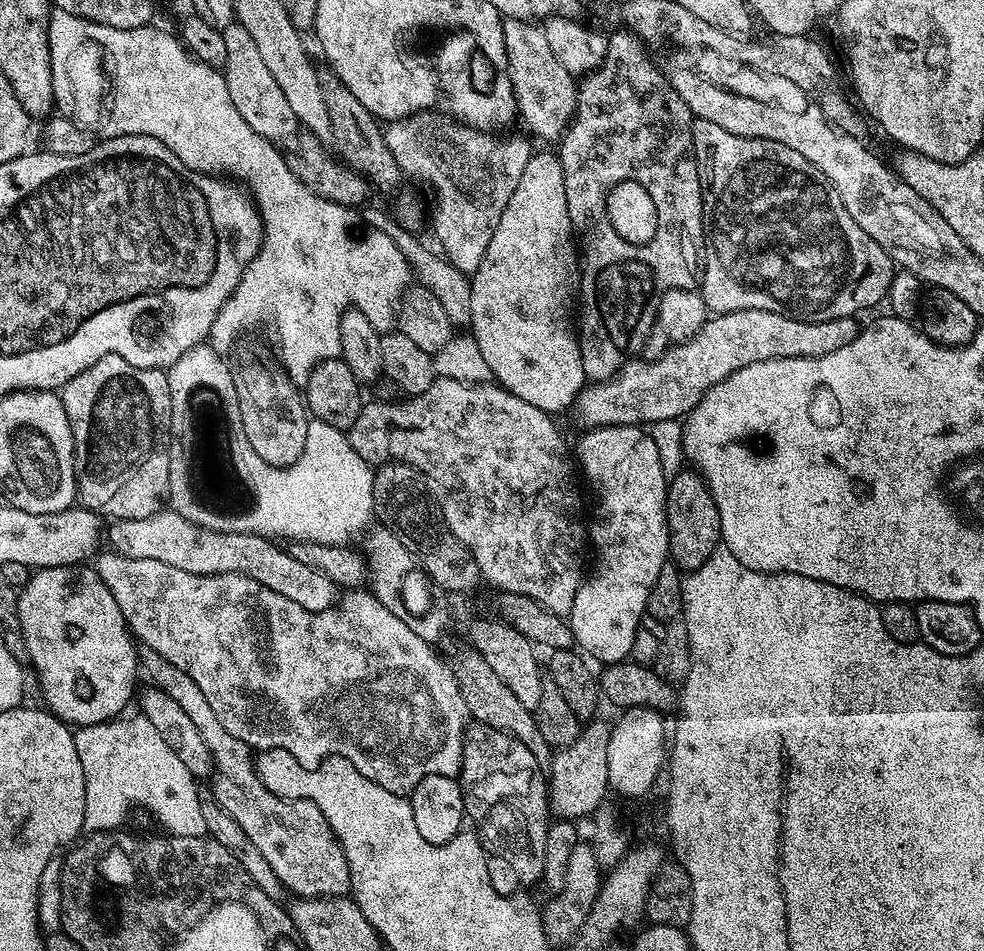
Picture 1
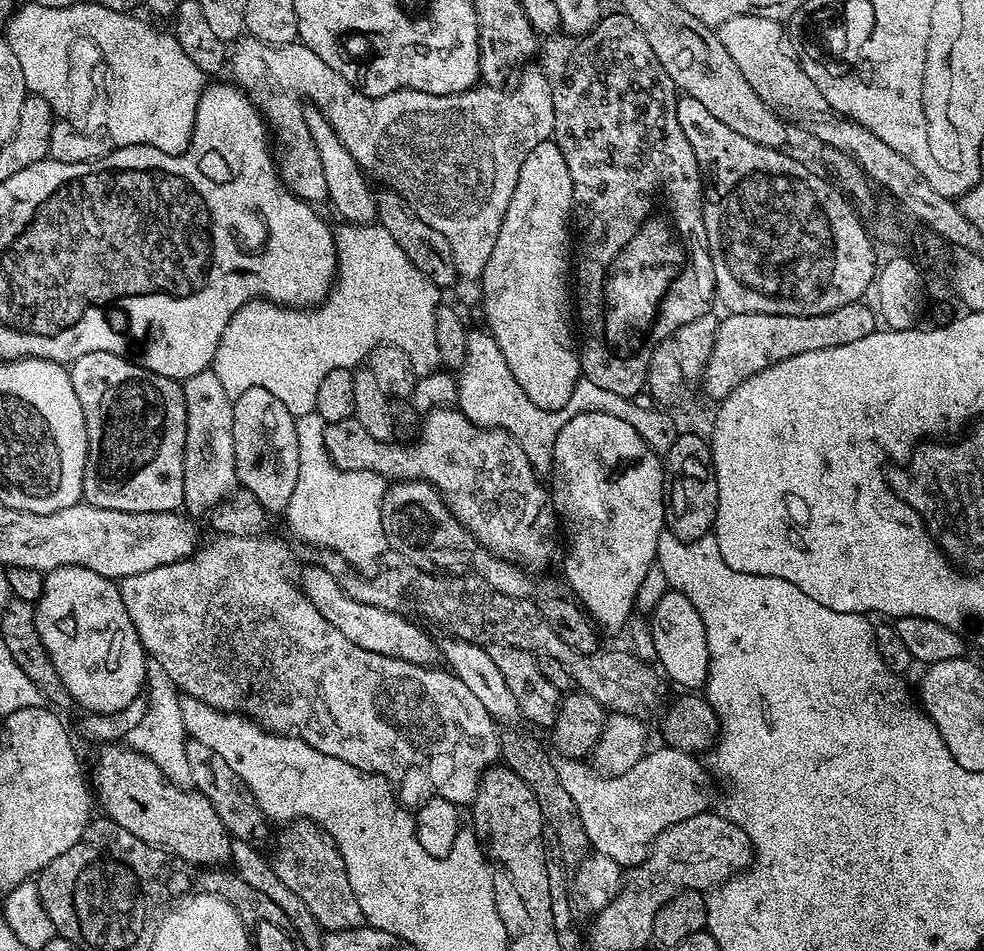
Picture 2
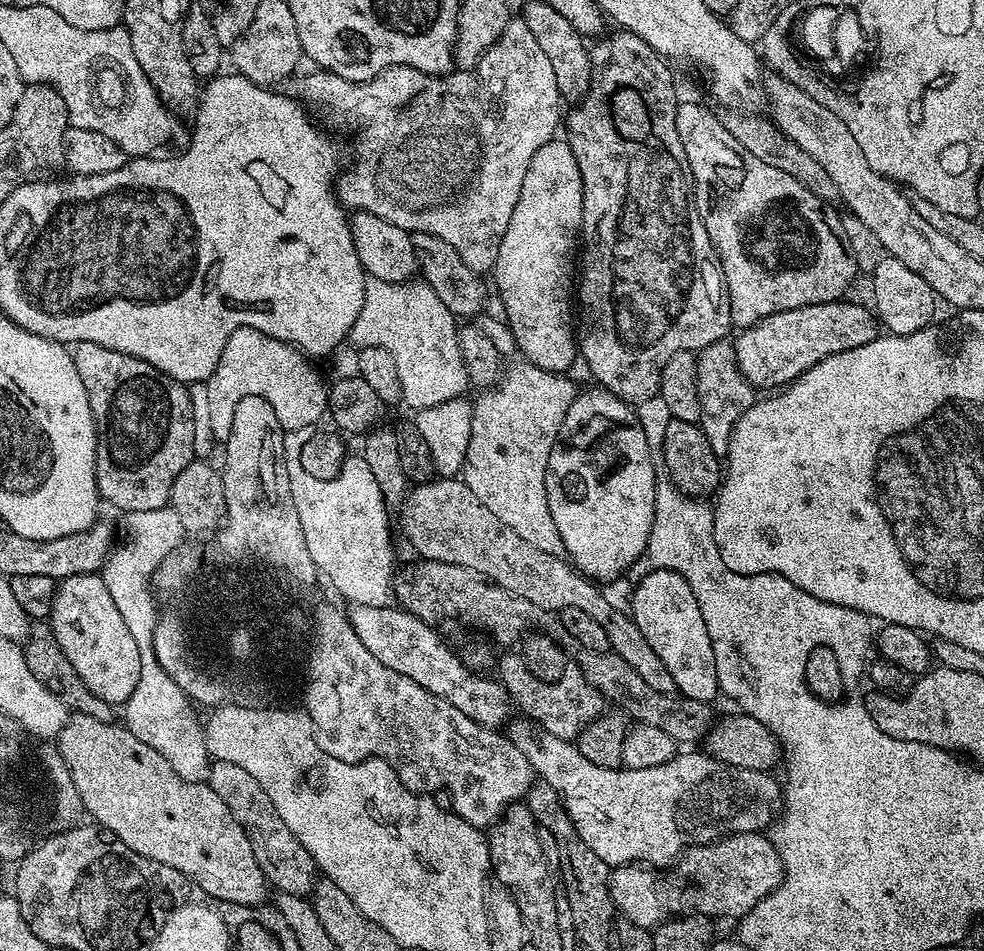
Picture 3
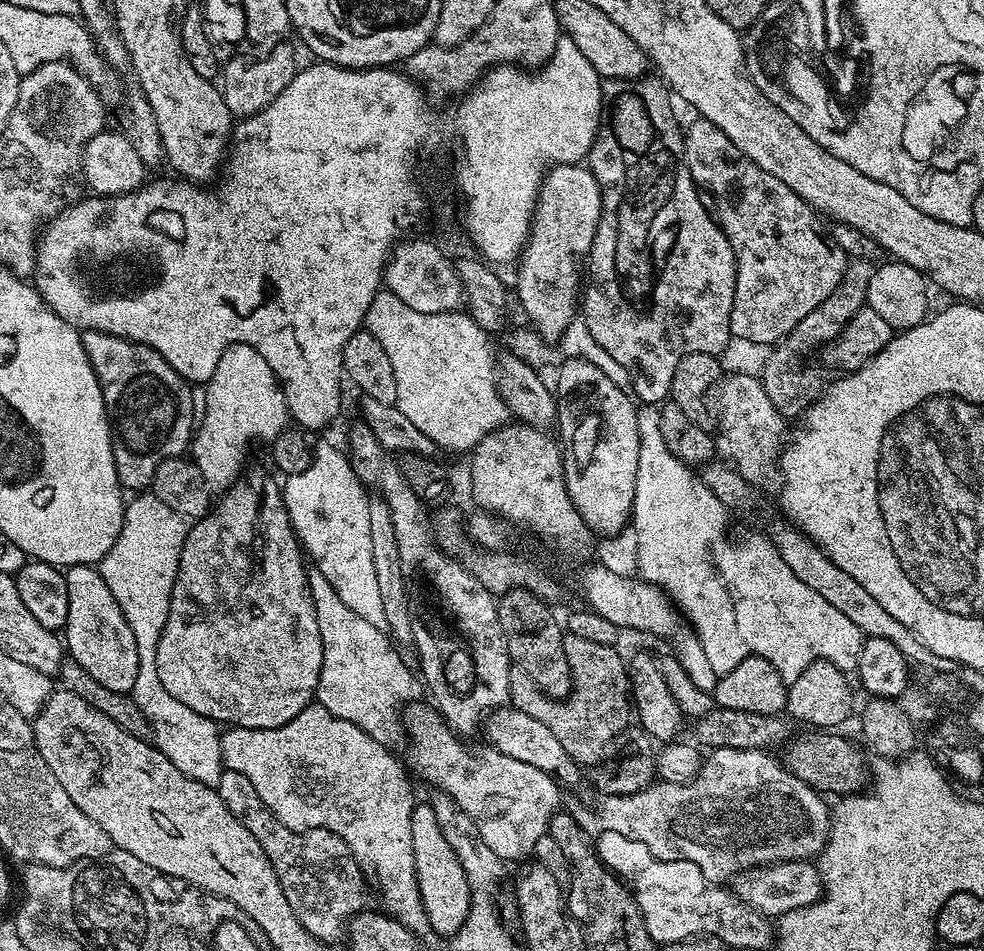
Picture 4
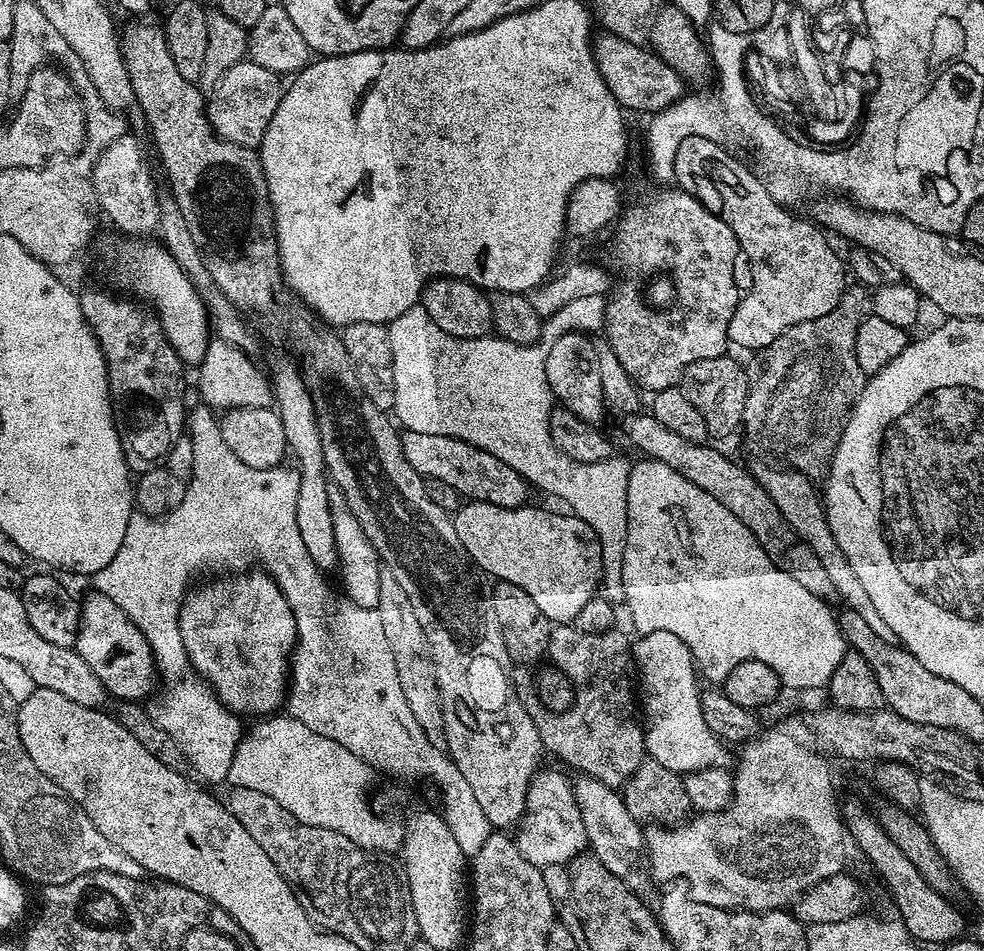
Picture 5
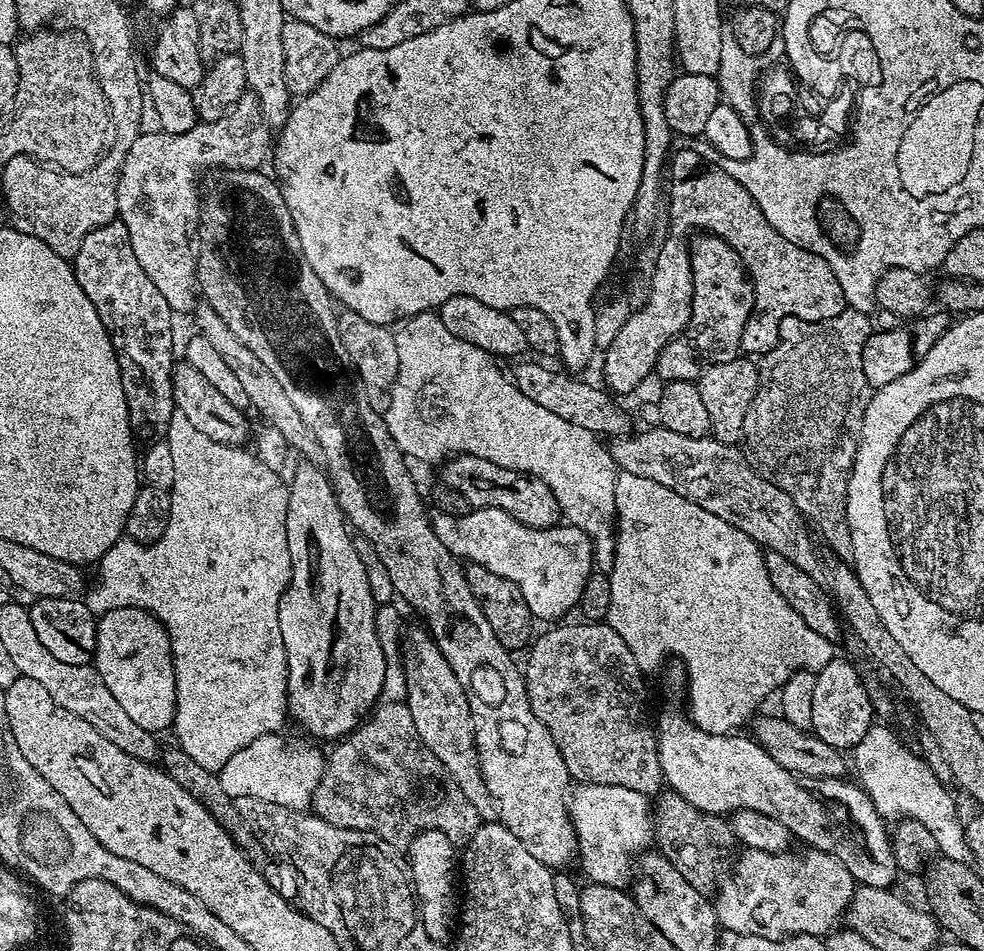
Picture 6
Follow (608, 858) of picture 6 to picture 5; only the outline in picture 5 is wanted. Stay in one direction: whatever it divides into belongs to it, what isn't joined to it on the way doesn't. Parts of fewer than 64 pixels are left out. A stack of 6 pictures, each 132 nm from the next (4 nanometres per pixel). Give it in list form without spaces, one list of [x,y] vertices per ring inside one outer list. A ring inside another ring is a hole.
[[[537,771],[530,782],[524,816],[514,836],[518,850],[540,869],[547,864],[571,865],[572,860],[588,848],[586,826],[582,824],[573,781],[560,772],[544,771]]]

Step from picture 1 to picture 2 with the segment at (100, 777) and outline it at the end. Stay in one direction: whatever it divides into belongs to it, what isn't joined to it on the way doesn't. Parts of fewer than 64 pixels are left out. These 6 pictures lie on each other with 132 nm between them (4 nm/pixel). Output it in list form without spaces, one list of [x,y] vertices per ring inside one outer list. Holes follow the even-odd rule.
[[[159,670],[151,673],[150,692],[151,688],[152,696],[150,695],[148,712],[142,714],[142,722],[138,722],[138,726],[134,726],[134,730],[128,732],[127,747],[150,758],[154,762],[154,766],[158,766],[158,770],[162,770],[165,780],[169,780],[179,788],[191,789],[190,761],[186,759],[186,746],[190,737],[182,720],[180,696],[170,677]]]

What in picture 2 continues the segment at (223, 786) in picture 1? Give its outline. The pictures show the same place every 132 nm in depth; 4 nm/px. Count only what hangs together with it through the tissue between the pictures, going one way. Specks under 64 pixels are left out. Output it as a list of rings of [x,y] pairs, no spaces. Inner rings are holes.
[[[293,820],[285,823],[276,840],[276,853],[270,856],[274,874],[290,886],[306,902],[322,929],[328,932],[363,928],[366,921],[362,906],[350,890],[350,878],[346,874],[346,862],[336,845],[336,839],[313,820]]]

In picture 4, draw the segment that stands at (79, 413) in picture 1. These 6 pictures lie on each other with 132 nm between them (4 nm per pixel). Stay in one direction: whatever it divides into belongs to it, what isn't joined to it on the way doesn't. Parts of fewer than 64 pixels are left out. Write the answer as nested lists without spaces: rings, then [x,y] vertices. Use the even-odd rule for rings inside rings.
[[[85,331],[80,341],[104,395],[120,483],[128,490],[147,489],[162,462],[183,457],[189,451],[194,435],[193,389],[150,346],[105,332]]]

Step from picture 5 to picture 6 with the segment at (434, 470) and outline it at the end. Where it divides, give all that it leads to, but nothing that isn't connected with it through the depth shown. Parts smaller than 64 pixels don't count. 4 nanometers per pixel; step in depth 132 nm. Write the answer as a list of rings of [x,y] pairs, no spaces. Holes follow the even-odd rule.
[[[462,452],[443,461],[439,468],[442,483],[460,492],[472,508],[501,508],[531,528],[555,528],[561,523],[558,498],[554,498],[550,486],[536,476],[528,476],[518,470],[506,470],[506,466],[498,466],[498,462],[490,462],[475,452]]]

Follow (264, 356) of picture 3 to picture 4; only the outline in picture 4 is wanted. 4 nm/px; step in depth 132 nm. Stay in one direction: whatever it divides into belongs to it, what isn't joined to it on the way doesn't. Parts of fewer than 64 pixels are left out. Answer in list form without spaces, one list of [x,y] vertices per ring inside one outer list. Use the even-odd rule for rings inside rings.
[[[232,344],[229,348],[225,348],[222,358],[216,360],[214,374],[208,377],[208,383],[203,392],[204,417],[201,420],[199,417],[198,431],[193,435],[190,445],[190,459],[202,474],[209,493],[224,494],[237,479],[238,473],[236,471],[240,468],[240,459],[243,458],[248,443],[255,436],[275,438],[289,427],[288,407],[284,389],[276,375],[270,370],[266,358],[262,358],[262,354],[258,354],[258,350],[245,344]]]

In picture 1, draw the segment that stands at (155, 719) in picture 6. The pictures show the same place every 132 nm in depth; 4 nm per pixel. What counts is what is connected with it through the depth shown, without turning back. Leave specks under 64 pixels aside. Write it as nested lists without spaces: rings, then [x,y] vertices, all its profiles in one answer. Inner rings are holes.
[[[54,566],[33,571],[29,575],[26,586],[18,592],[18,618],[24,631],[24,645],[28,651],[28,660],[36,671],[36,680],[40,683],[40,692],[44,695],[43,707],[69,726],[85,728],[91,724],[105,724],[107,720],[115,720],[125,711],[128,703],[133,703],[136,688],[136,672],[138,676],[138,644],[128,624],[124,621],[122,610],[118,610],[118,602],[114,602],[114,594],[106,590],[106,584],[92,566]]]

